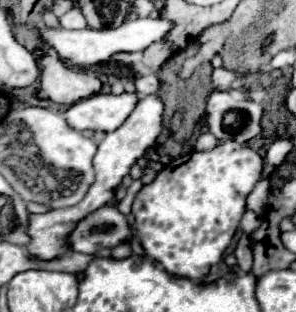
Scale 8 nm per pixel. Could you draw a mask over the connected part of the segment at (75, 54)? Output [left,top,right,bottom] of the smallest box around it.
[39,18,171,68]

